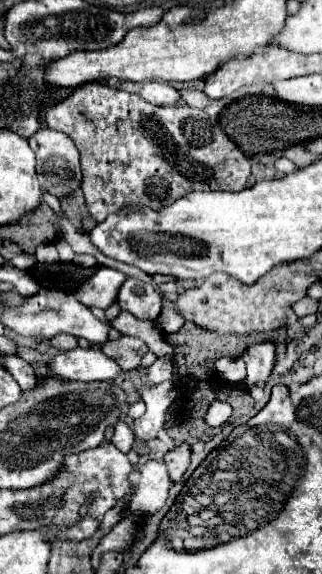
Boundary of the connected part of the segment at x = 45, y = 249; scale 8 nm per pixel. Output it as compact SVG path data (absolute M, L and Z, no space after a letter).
M53 244L39 246L37 252L35 252L35 258L37 258L41 264L55 264L55 262L59 262L59 254L57 254L57 248L55 248Z

